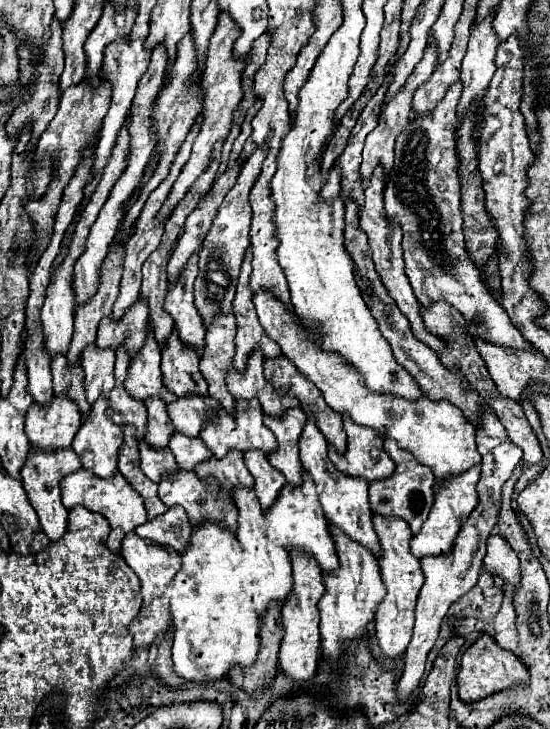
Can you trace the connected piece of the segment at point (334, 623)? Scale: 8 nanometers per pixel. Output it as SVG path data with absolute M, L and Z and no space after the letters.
M329 524L329 534L335 540L335 550L339 556L339 570L323 574L325 596L319 600L321 612L321 652L327 660L339 660L345 640L355 640L367 636L367 626L375 618L377 606L385 596L385 586L381 582L377 558L359 542L351 540L337 526Z

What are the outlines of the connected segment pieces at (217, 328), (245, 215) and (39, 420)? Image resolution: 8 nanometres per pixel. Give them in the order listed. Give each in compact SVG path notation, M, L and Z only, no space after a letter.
M215 314L213 322L207 324L205 334L205 348L201 354L199 370L209 384L209 396L217 398L219 404L233 414L235 398L229 394L225 386L225 374L231 368L231 360L235 354L235 316L229 314Z
M263 142L245 162L237 184L227 192L217 218L213 220L213 226L209 234L203 240L203 248L199 252L199 276L195 280L195 306L203 318L203 322L209 322L215 312L231 310L231 302L235 296L235 286L239 278L239 268L245 256L245 250L249 248L249 228L251 228L251 206L249 206L249 190L253 188L253 182L257 180L261 172L261 164L267 156L269 144Z
M53 396L49 406L33 402L25 414L25 434L43 450L69 448L81 426L81 412L69 396Z

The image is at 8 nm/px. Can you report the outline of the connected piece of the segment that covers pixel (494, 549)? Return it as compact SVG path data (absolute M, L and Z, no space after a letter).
M491 536L487 544L485 556L485 570L491 574L499 574L505 578L507 584L519 586L519 558L513 548L501 536Z

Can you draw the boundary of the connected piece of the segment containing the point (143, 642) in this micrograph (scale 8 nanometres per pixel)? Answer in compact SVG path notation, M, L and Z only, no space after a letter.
M135 532L125 534L121 540L121 556L133 568L133 572L141 580L141 596L143 604L137 614L137 618L129 624L129 632L133 634L135 646L151 646L157 636L163 636L167 632L169 625L173 623L173 614L171 614L171 596L173 596L173 574L179 570L179 552L175 552L169 546L159 546L155 542L149 542L145 538L139 538Z

